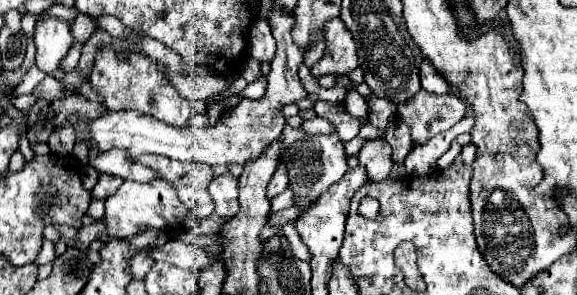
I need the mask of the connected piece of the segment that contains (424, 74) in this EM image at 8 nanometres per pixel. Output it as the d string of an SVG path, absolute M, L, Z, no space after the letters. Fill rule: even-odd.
M424 59L419 65L419 76L422 89L431 90L431 93L446 94L451 88L439 74L435 74L435 70L429 66L427 59Z

